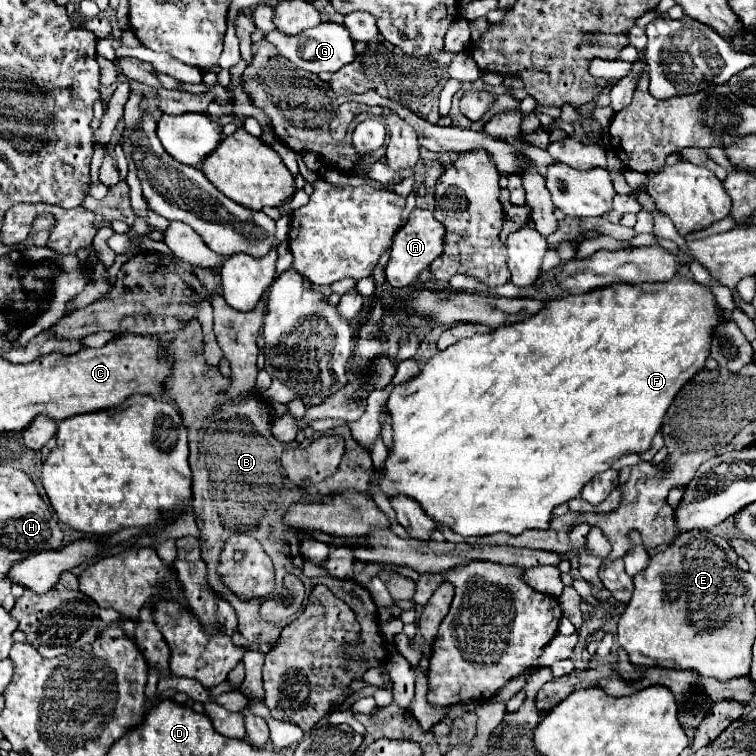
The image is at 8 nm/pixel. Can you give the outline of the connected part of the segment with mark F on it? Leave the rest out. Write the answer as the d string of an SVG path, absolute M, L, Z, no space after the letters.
M675 274L667 282L641 282L641 284L609 284L603 288L595 288L583 294L573 296L549 296L543 300L543 308L517 322L505 324L489 334L475 334L471 338L463 338L449 346L443 352L437 352L431 360L425 362L423 370L411 378L409 382L397 384L389 396L387 410L393 416L393 448L389 450L389 458L385 464L385 476L381 480L381 490L391 498L395 494L405 494L415 498L425 512L441 524L447 524L461 536L483 536L495 532L519 534L527 528L545 530L551 520L551 510L557 504L569 502L581 494L581 488L593 480L593 476L609 470L613 462L617 462L625 454L643 454L651 448L653 436L659 432L663 418L681 392L681 388L705 368L705 360L711 356L713 334L719 324L725 324L727 310L723 310L711 288L703 286L695 280L687 280L685 276Z

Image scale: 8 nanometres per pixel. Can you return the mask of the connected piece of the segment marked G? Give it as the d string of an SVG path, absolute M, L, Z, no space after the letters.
M321 22L317 28L309 28L305 32L299 32L297 36L289 36L285 32L273 30L265 36L271 44L277 46L279 54L285 56L289 62L293 62L299 68L305 68L307 72L319 74L319 72L337 72L341 66L349 64L349 60L355 58L353 40L343 24L337 22Z

